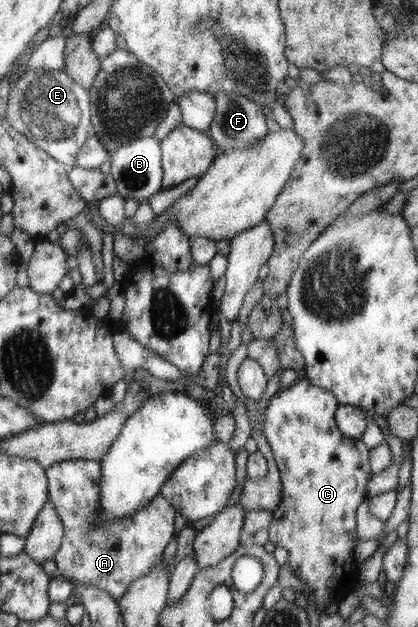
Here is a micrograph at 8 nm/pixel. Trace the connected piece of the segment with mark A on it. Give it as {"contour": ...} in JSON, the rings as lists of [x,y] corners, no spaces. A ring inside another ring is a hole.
{"contour":[[[88,459],[56,463],[45,470],[49,500],[63,525],[61,546],[53,559],[63,578],[93,585],[120,603],[129,586],[162,559],[166,545],[174,537],[176,509],[160,495],[152,498],[143,511],[105,522],[101,518],[101,470],[99,462]]]}

